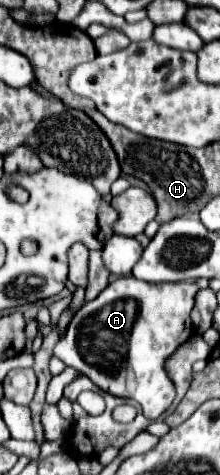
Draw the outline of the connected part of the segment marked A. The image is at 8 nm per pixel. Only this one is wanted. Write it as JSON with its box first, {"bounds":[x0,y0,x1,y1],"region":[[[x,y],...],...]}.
{"bounds":[53,276,199,420],"region":[[[123,276],[123,278],[117,278],[117,280],[113,280],[95,300],[91,300],[91,302],[85,302],[81,308],[79,308],[79,312],[71,318],[71,322],[69,322],[69,326],[67,326],[67,332],[65,332],[65,338],[63,340],[59,340],[57,342],[57,346],[55,346],[55,350],[53,350],[53,356],[57,356],[61,362],[65,362],[67,366],[73,366],[73,368],[77,368],[77,370],[81,370],[85,376],[89,376],[101,390],[105,390],[105,392],[109,392],[109,394],[113,394],[113,396],[119,396],[119,398],[133,398],[133,400],[137,400],[139,404],[141,404],[141,408],[143,408],[143,414],[149,418],[149,420],[157,420],[169,406],[171,406],[171,402],[173,402],[173,398],[175,398],[175,386],[173,386],[173,382],[169,380],[169,376],[167,376],[167,372],[165,372],[165,360],[187,340],[187,338],[191,338],[191,334],[195,332],[195,328],[193,328],[193,324],[191,324],[191,318],[189,318],[189,314],[191,314],[191,308],[193,308],[193,298],[195,298],[195,294],[197,294],[197,290],[199,290],[199,286],[195,284],[195,282],[173,282],[173,284],[149,284],[149,282],[143,282],[143,280],[137,280],[137,278],[133,278],[133,276]]]}

